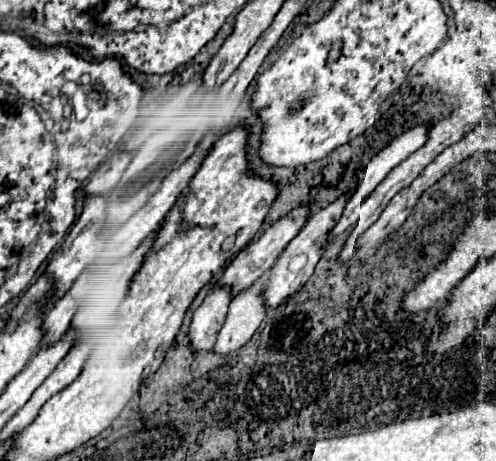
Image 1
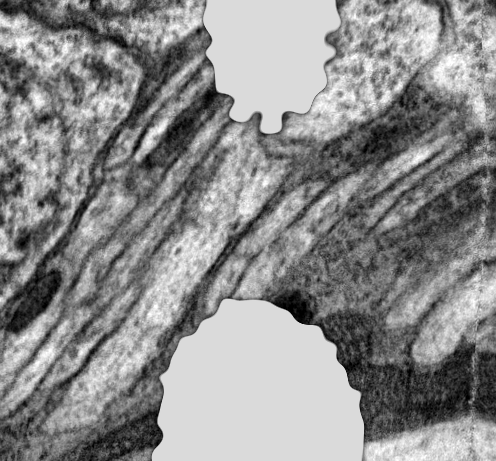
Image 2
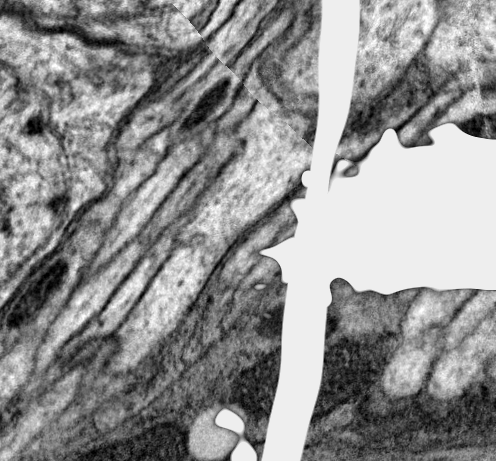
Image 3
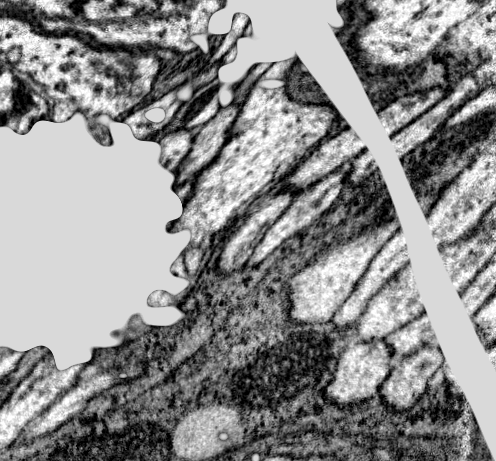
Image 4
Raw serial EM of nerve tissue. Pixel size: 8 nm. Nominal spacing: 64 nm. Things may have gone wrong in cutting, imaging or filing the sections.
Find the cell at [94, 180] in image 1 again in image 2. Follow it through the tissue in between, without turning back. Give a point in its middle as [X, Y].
[121, 148]

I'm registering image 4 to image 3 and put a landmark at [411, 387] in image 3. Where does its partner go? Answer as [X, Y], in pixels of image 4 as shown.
[374, 377]

